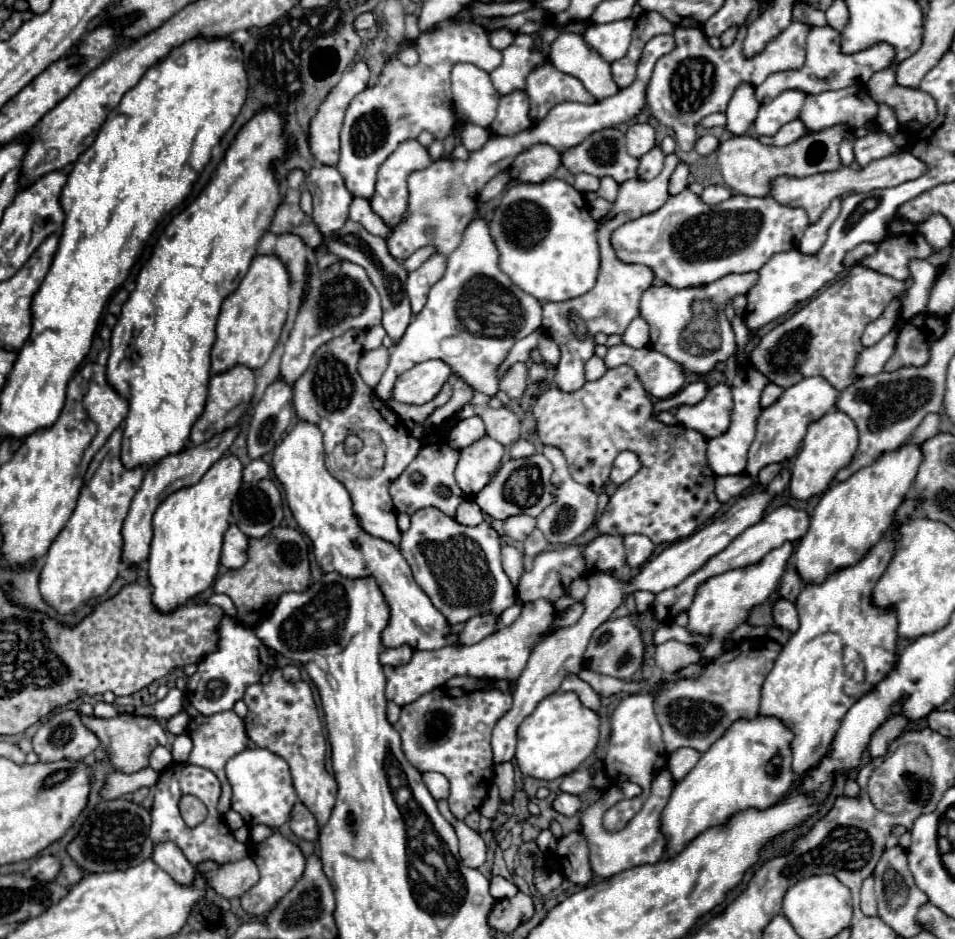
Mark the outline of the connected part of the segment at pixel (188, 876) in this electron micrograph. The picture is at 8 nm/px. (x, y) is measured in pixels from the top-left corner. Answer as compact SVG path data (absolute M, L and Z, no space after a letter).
M173 842L155 844L153 862L163 868L177 884L191 886L195 882L195 866L183 856L183 852Z

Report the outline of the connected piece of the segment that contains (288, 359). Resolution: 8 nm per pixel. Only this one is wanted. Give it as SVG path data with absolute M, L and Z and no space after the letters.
M347 260L333 262L325 270L313 270L309 278L309 290L305 292L295 324L285 340L285 350L281 358L281 378L287 384L293 384L309 366L315 350L335 336L341 336L347 330L369 330L381 324L381 300L369 280L363 266L357 266Z

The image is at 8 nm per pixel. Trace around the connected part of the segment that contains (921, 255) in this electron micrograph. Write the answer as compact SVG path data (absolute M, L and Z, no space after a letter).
M921 234L907 236L889 236L881 242L879 252L875 256L867 256L861 264L873 268L881 274L893 276L895 280L909 280L909 260L925 260L933 254L933 248Z

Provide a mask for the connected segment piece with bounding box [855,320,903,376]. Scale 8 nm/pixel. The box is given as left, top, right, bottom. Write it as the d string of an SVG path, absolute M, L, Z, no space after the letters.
M903 320L897 322L895 328L887 336L883 336L875 346L865 348L859 354L859 360L857 360L857 366L855 366L855 372L859 376L873 376L873 374L883 372L883 366L887 364L887 360L895 352L895 342L897 342L897 334L899 334L901 326L903 326Z

